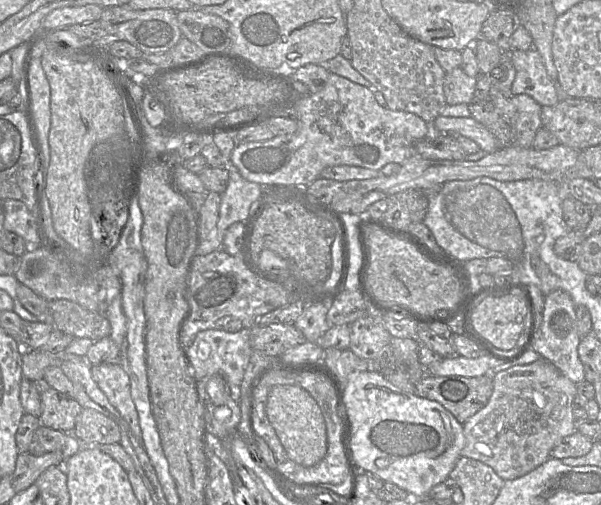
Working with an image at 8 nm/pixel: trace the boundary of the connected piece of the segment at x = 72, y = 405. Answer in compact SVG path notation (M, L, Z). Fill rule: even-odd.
M55 389L41 393L42 412L41 425L65 433L72 433L81 405L72 397L66 396Z

